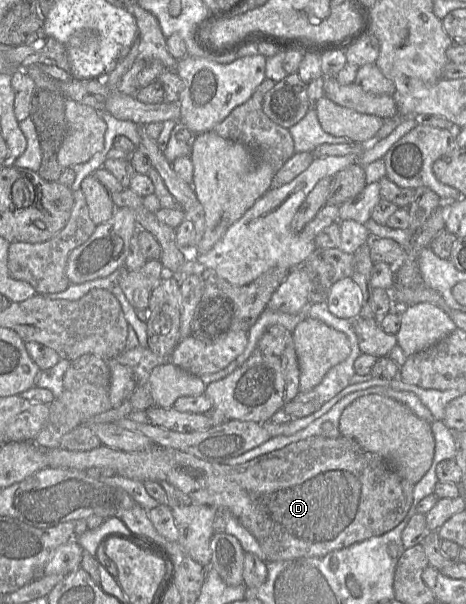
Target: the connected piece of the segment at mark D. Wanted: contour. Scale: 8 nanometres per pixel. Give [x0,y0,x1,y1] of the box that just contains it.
[40,435,413,562]

